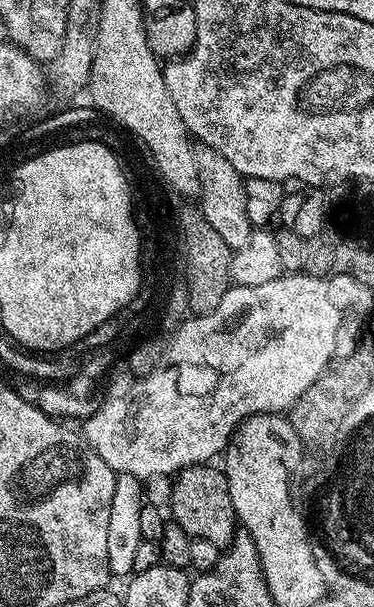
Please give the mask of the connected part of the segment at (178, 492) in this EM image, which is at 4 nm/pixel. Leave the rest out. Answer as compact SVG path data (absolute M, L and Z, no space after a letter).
M217 465L184 467L172 480L173 492L169 507L173 510L172 522L179 524L194 539L211 541L219 548L226 548L238 534L237 514L231 505L231 493L224 470Z

